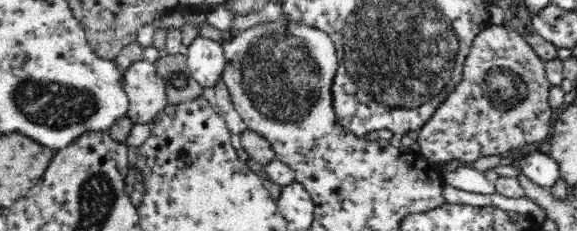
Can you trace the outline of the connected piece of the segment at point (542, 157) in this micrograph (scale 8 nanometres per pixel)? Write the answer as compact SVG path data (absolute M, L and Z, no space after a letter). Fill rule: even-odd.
M538 149L528 151L526 157L519 161L522 173L529 177L529 181L539 187L551 187L559 179L559 162L550 154Z

